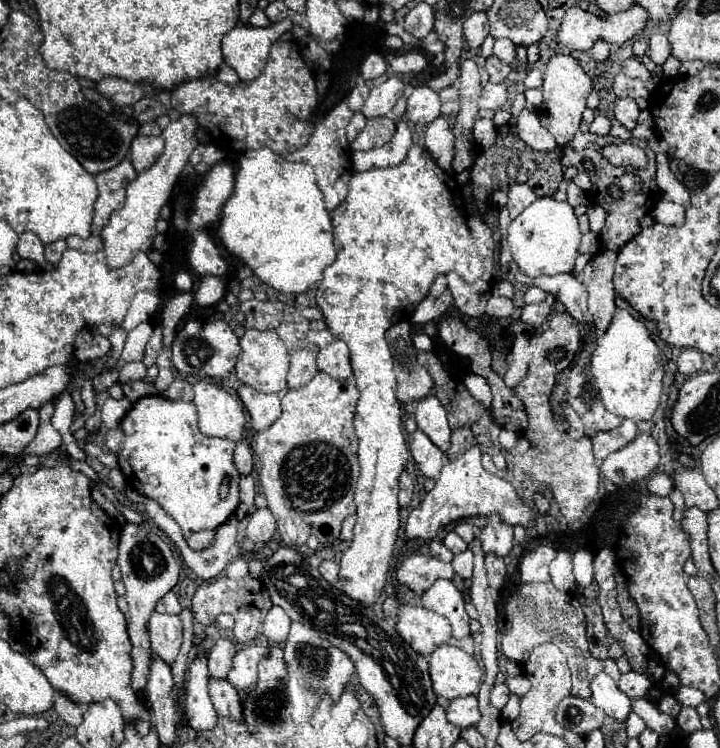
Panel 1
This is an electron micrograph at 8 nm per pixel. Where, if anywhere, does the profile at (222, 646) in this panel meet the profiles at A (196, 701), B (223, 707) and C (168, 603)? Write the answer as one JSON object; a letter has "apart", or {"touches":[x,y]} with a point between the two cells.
{"A":{"touches":[207,666]},"B":{"touches":[217,677]},"C":"apart"}

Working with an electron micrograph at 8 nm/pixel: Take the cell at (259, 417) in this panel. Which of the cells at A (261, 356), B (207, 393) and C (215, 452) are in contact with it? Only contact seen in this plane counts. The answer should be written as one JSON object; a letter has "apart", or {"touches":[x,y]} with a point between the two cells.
{"A":{"touches":[260,391]},"B":{"touches":[240,400]},"C":"apart"}

